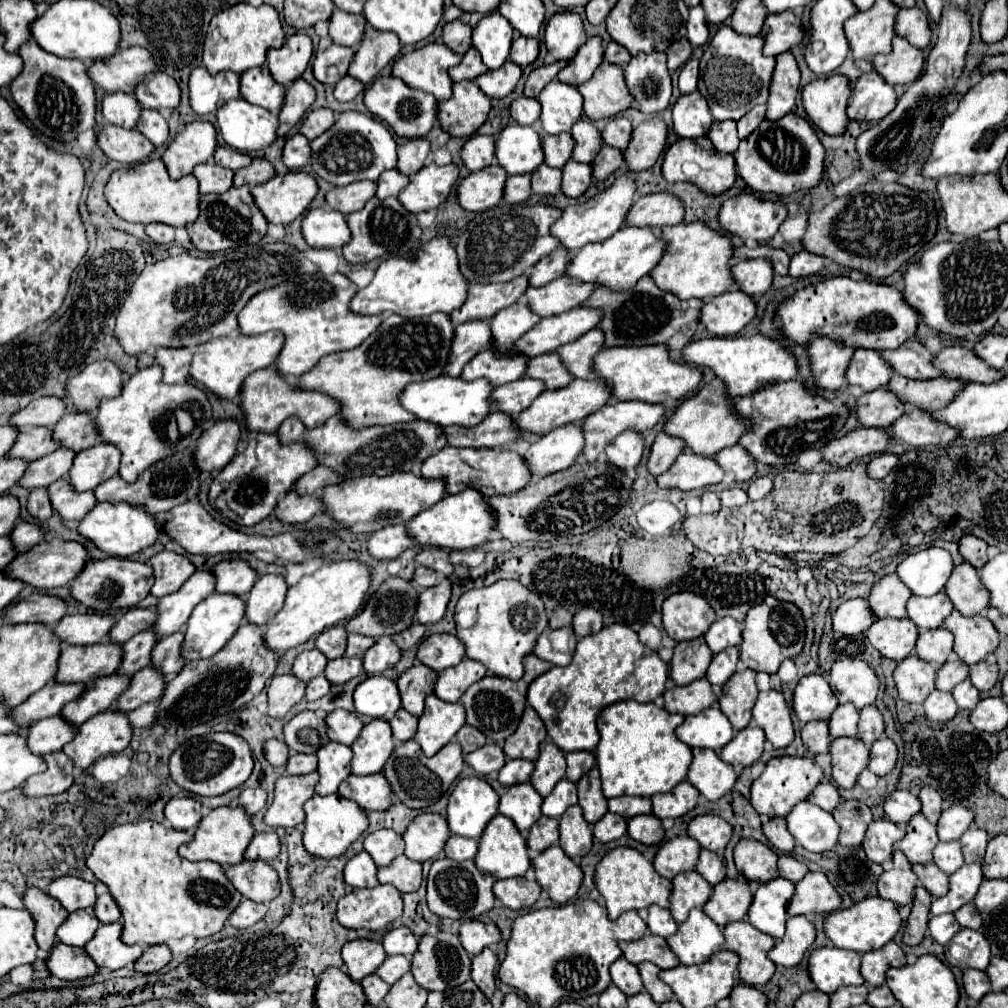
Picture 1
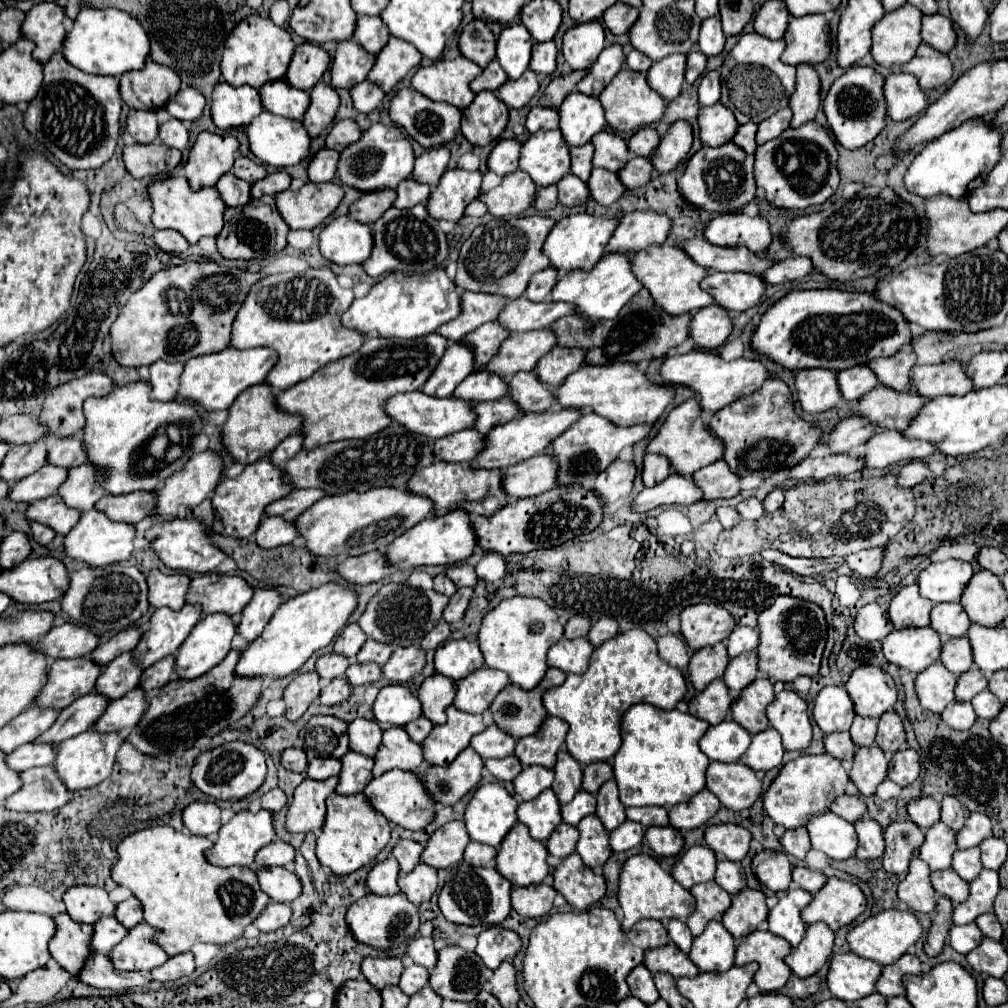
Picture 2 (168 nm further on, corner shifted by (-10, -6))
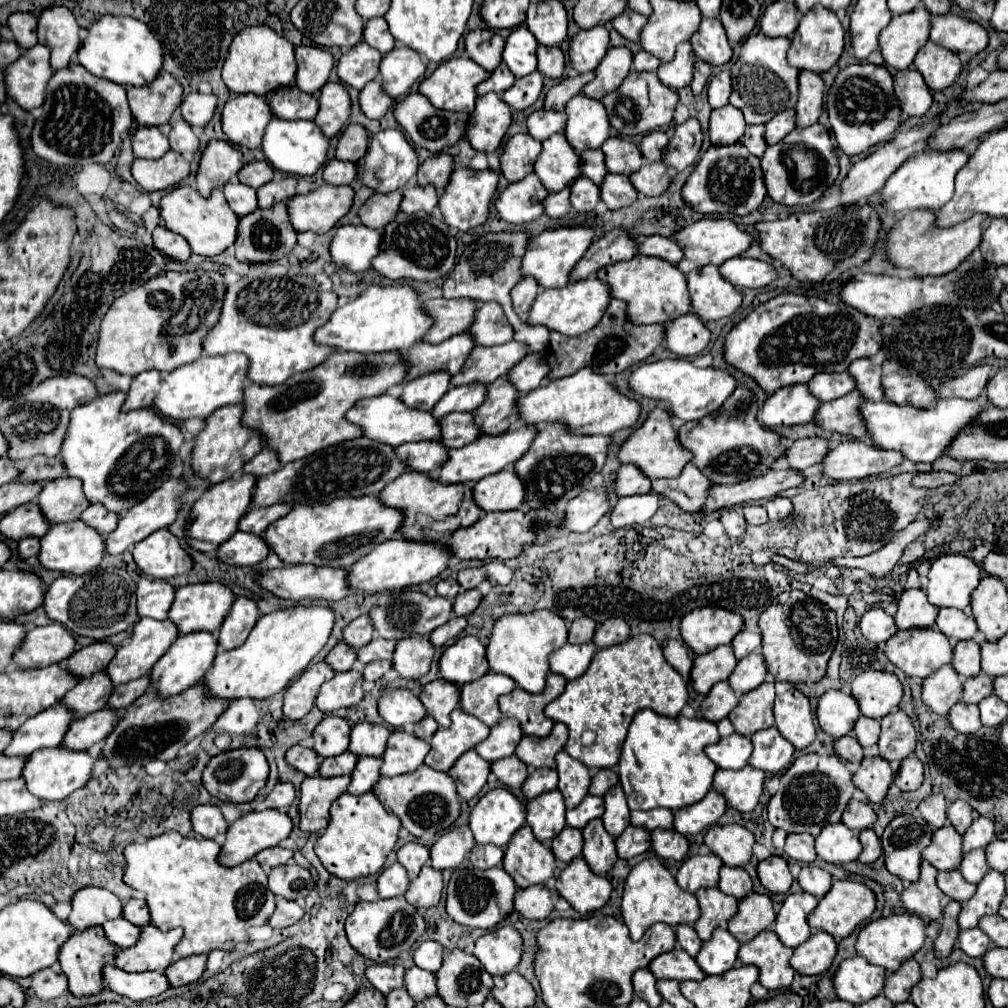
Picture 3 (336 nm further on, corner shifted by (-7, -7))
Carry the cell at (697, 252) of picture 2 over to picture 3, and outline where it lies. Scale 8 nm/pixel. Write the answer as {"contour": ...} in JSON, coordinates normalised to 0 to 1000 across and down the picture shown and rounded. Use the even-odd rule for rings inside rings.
{"contour":[[[650,233],[634,239],[632,251],[642,253],[642,255],[654,255],[654,257],[660,257],[666,261],[672,261],[678,255],[678,249],[670,243],[670,239],[666,239],[664,235],[650,235]]]}

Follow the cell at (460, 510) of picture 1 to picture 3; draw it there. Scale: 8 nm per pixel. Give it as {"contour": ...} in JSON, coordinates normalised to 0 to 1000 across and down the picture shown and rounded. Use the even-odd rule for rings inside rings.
{"contour":[[[386,535],[380,541],[374,541],[368,549],[358,553],[348,564],[344,566],[344,580],[348,586],[358,590],[372,590],[380,586],[398,586],[402,582],[412,582],[426,578],[432,574],[447,555],[445,549],[439,549],[439,539],[428,541],[404,541],[404,537]]]}

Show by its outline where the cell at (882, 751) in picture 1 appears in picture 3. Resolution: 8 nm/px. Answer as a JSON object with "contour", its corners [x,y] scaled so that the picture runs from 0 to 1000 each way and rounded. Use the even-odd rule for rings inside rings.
{"contour":[[[906,749],[906,751],[900,751],[896,757],[894,757],[894,763],[888,771],[888,779],[892,779],[896,785],[908,785],[912,783],[916,777],[916,759],[914,755]]]}

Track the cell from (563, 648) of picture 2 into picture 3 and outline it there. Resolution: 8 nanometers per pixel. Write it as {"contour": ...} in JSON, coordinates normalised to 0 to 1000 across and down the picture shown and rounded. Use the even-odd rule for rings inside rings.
{"contour":[[[563,638],[547,650],[547,654],[545,654],[547,656],[547,666],[559,670],[563,676],[572,674],[582,666],[590,646],[592,646],[592,642],[588,638],[582,638],[582,640]]]}

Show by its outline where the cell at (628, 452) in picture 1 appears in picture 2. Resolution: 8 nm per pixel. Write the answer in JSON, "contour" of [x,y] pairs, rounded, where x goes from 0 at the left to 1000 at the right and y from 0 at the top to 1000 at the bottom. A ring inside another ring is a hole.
{"contour":[[[611,454],[599,468],[593,470],[587,484],[597,492],[599,500],[607,500],[613,494],[627,488],[629,474],[631,474],[631,460],[627,456]]]}

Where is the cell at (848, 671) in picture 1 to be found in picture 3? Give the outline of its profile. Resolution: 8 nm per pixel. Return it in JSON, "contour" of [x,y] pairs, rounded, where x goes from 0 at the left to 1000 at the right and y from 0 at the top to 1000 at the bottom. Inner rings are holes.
{"contour":[[[858,666],[844,678],[846,691],[854,701],[854,709],[864,713],[876,713],[892,703],[896,682],[890,670],[880,666]]]}

